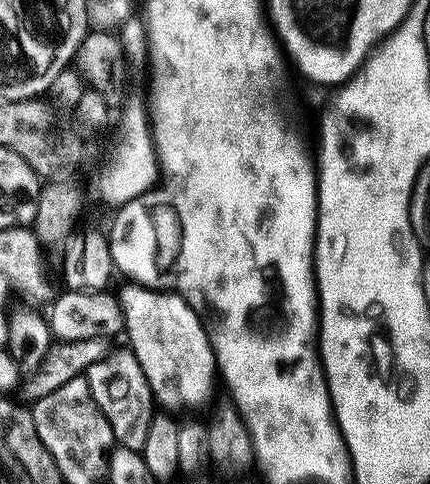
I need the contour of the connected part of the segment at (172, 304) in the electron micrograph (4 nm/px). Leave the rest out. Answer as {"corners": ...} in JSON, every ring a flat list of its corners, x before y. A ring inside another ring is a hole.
{"corners":[[134,283,124,286,123,290,118,290,117,296,123,308,126,344,141,363,156,402,167,411,199,409,209,404,215,393,215,381,217,385,217,370,215,352,207,338,203,318,176,293,144,289]]}

